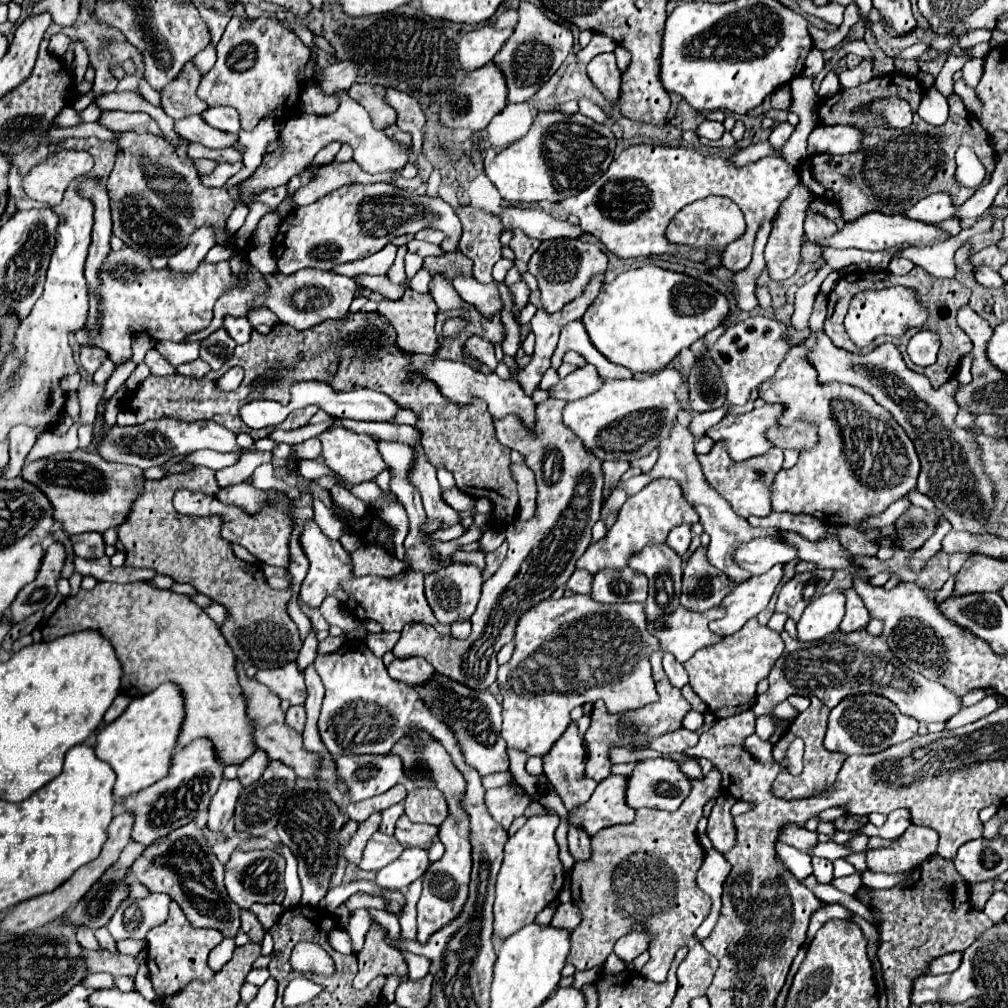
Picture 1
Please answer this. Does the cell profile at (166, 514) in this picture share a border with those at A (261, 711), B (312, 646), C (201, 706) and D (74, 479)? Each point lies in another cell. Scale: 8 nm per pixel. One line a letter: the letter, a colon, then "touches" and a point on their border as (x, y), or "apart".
A: touches (241, 662)
B: touches (299, 650)
C: touches (228, 643)
D: touches (133, 505)

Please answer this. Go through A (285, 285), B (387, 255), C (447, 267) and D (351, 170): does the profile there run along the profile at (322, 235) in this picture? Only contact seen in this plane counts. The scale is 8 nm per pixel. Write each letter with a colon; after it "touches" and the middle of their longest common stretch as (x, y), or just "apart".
A: touches (304, 268)
B: touches (359, 259)
C: touches (451, 252)
D: touches (339, 187)

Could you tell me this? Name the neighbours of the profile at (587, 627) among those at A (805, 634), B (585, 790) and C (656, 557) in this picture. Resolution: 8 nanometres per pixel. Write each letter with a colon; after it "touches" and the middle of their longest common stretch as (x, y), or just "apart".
A: apart
B: touches (557, 739)
C: touches (644, 612)

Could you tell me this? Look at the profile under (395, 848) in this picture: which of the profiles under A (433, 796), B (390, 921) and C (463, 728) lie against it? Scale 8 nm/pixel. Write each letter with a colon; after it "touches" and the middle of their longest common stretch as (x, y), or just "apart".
A: apart
B: apart
C: apart

